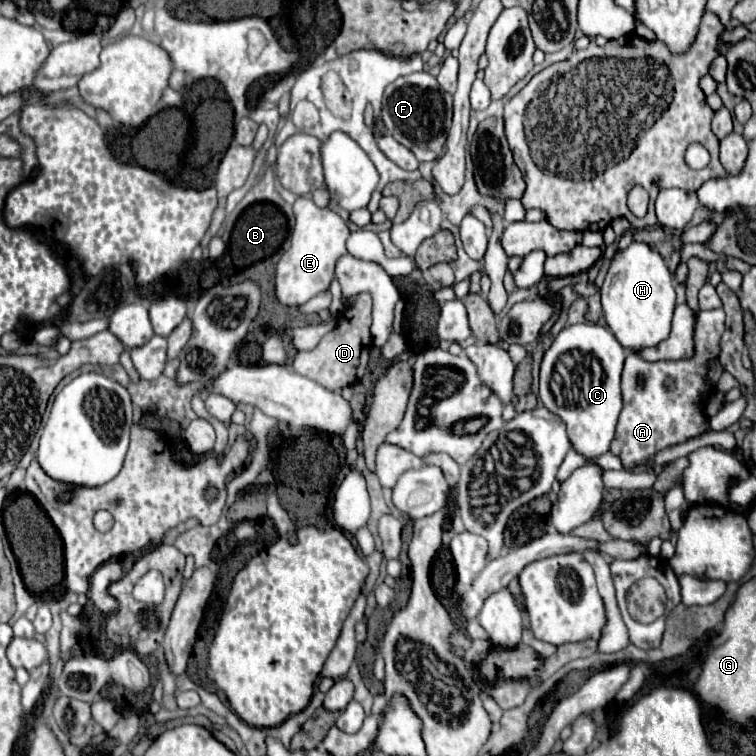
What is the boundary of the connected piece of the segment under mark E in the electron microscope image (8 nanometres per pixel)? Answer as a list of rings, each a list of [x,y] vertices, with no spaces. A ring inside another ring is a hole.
[[[297,198],[297,202],[293,204],[293,212],[297,224],[291,236],[291,248],[277,262],[275,274],[275,292],[279,302],[285,306],[301,306],[315,294],[325,292],[329,288],[331,280],[335,278],[335,260],[347,254],[345,242],[351,234],[339,214],[331,212],[329,208],[315,206],[311,198]]]

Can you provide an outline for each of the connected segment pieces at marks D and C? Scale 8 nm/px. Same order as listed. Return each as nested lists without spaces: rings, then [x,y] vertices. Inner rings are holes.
[[[359,294],[357,302],[343,312],[339,326],[335,330],[325,334],[313,350],[297,352],[297,356],[291,364],[293,370],[301,376],[315,380],[317,384],[321,384],[327,390],[341,390],[345,386],[359,382],[363,378],[367,362],[369,362],[369,348],[371,348],[369,326],[371,326],[371,296]]]
[[[573,324],[563,328],[551,348],[545,352],[541,362],[541,388],[539,398],[543,406],[559,416],[567,426],[567,436],[571,448],[587,460],[593,460],[609,450],[609,444],[615,436],[617,418],[621,412],[621,370],[623,370],[625,350],[613,336],[613,332],[599,324]],[[555,362],[573,362],[573,406],[559,406],[551,392],[551,376]]]

